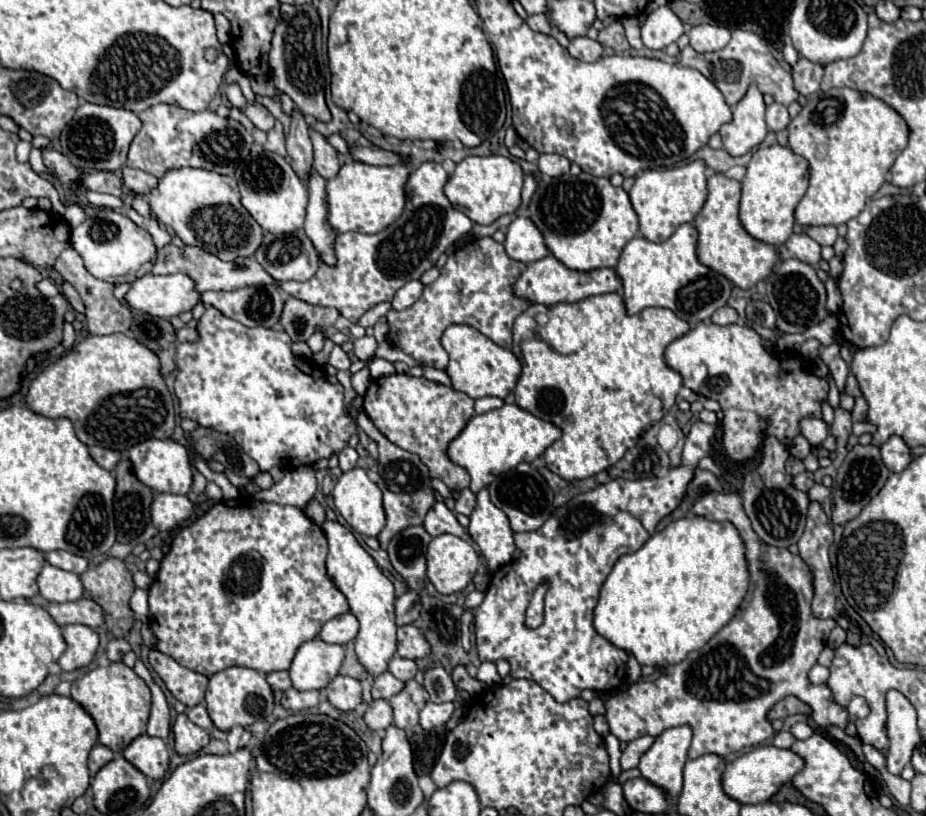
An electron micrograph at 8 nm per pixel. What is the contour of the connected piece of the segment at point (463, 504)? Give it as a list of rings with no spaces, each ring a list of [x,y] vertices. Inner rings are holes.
[[[462,489],[460,491],[460,497],[456,499],[454,511],[456,513],[462,513],[462,515],[472,515],[474,507],[476,507],[476,495],[470,489]]]

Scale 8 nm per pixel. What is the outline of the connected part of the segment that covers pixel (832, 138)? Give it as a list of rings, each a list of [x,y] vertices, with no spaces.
[[[840,87],[808,99],[800,115],[788,125],[790,149],[810,163],[810,185],[796,207],[796,221],[800,225],[840,225],[854,219],[864,209],[868,197],[872,197],[886,181],[886,171],[890,171],[896,157],[908,145],[908,135],[910,129],[904,117],[870,93]]]

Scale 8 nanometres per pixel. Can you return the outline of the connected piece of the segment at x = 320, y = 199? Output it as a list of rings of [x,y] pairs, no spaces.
[[[312,169],[308,179],[306,179],[306,187],[308,187],[308,193],[310,193],[310,203],[308,203],[304,231],[306,231],[306,235],[310,235],[310,241],[314,243],[314,247],[318,247],[318,253],[324,259],[324,263],[334,267],[336,265],[336,253],[334,253],[336,231],[328,223],[326,179],[320,177]]]

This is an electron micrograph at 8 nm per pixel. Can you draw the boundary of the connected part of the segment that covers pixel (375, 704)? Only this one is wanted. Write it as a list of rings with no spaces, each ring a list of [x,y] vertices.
[[[374,699],[366,713],[364,713],[364,721],[368,723],[370,729],[386,729],[392,725],[392,707],[390,701],[386,699]]]

